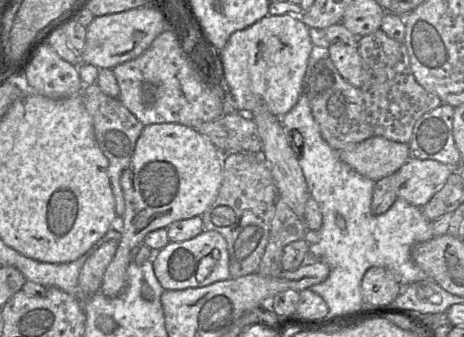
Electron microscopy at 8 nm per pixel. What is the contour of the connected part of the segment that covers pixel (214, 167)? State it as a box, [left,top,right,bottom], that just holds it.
[100,123,223,298]

